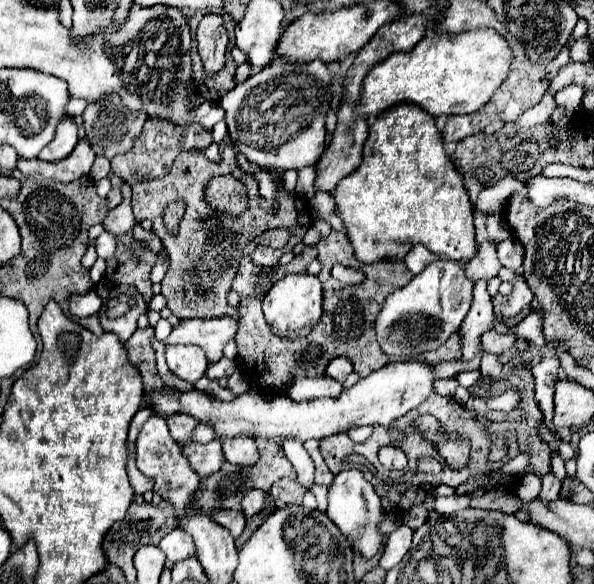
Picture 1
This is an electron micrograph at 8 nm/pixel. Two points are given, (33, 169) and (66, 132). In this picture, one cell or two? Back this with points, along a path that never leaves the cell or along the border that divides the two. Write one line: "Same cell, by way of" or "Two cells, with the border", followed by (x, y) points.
Two cells, with the border (39, 158), (44, 162), (64, 160), (64, 158), (72, 154), (79, 141)

